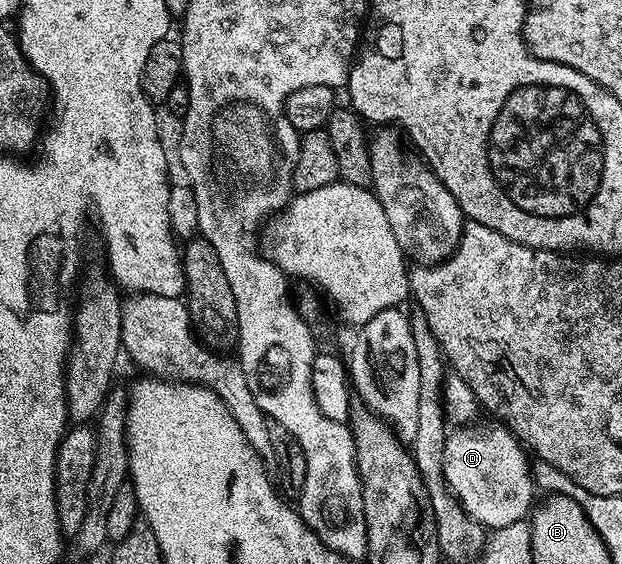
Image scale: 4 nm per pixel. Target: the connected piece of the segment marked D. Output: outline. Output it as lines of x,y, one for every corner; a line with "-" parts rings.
499,428
493,433
453,432
444,445
444,482
460,508
488,531
524,521
534,505
529,454
512,432

